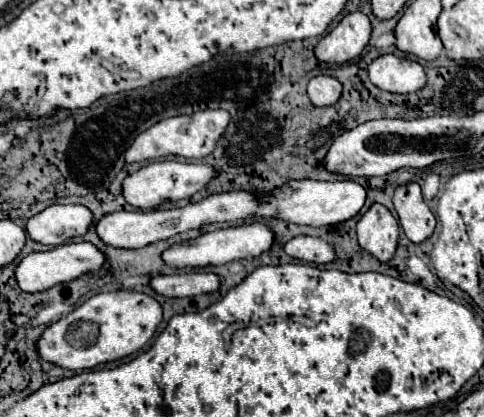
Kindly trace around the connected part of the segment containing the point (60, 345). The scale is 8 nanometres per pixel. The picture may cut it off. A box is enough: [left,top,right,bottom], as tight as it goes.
[38,290,162,370]

